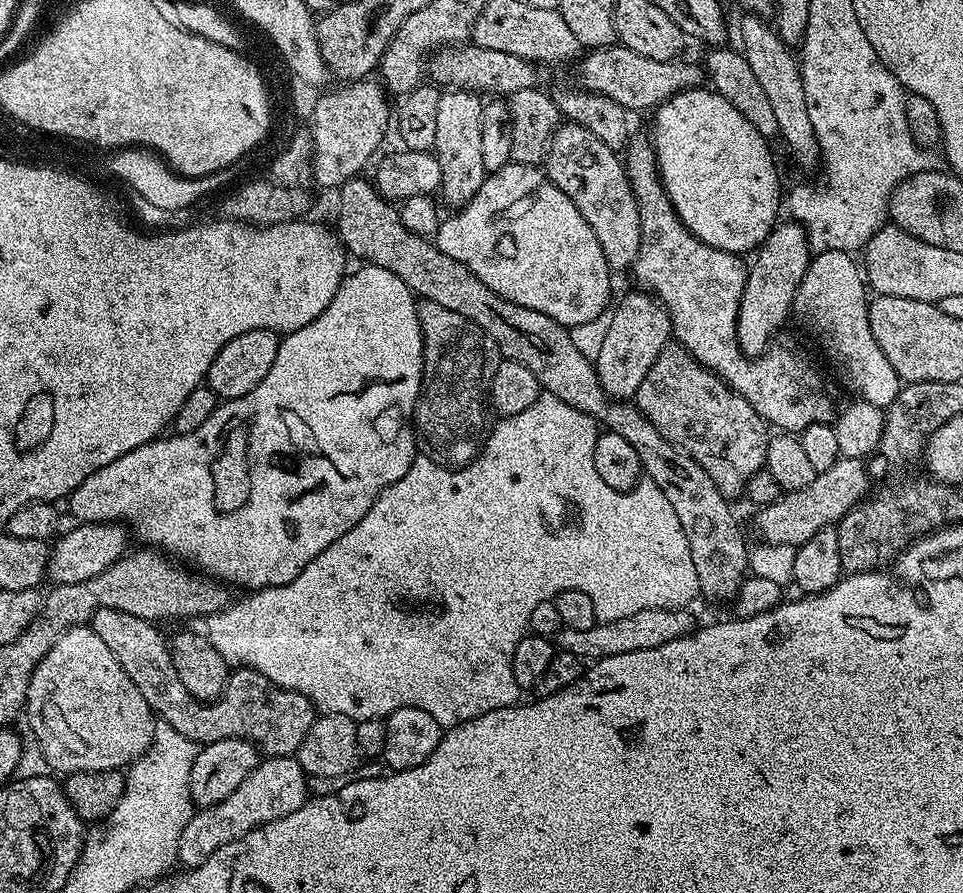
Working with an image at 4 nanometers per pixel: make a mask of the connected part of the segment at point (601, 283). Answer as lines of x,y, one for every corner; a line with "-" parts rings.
510,163
502,170
485,175
482,190
478,190
478,194
474,194
474,198
455,214
452,214
449,220
448,217
441,219
434,243
437,248
442,250
442,254
450,254
450,258
465,264
481,282
490,286
490,290
494,290
494,294
498,294
510,302
518,302
518,306
538,310
538,314
546,314
550,318
554,318
554,322
564,325
569,330
576,330
579,324
588,324
591,320
598,319
604,311
606,311
605,313
609,311
608,299
612,296
611,278
613,279
613,277
610,275
606,258
602,254
602,246
598,246
598,238
594,238
594,230
586,222
586,218
582,218
578,206
574,206
574,202
570,202
570,198
566,198
566,194
562,194
562,190
558,190
558,186
554,186
539,167
530,164

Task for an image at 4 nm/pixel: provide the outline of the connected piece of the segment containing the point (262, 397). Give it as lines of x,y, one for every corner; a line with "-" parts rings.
364,264
357,272
349,271
345,275
330,306
326,306
326,310
322,310
322,314
318,314
314,322
287,333
281,339
278,358
274,358
270,374
266,374
266,378
262,378
262,382
258,382
258,386
254,386
250,394
217,403
214,414
210,414
210,418
206,418
206,422
202,422
198,430
190,430
190,434
172,434
169,440
157,438
122,454
122,458
110,462
110,466
94,470
94,474
90,474
90,478
86,478
72,492
72,512
77,516
77,521
86,524
123,522
134,536
136,531
141,545
151,546
184,562
193,560
201,573
228,586
245,584
248,590
259,590
289,584
294,582
294,578
298,578
298,574
302,574
302,570
314,557
326,550
326,546
338,542
338,538
342,538
346,530
362,522
370,506
374,506
379,498
380,492
398,482
398,478
402,478
402,474
410,470
412,461
418,455
414,413
423,383
424,335
420,329
417,297
406,286
406,282
398,278
398,274
373,264

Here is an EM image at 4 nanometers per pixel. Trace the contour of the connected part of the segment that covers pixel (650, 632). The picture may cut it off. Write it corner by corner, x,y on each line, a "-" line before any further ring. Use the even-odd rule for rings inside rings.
684,608
638,610
638,614
629,614
626,618
597,622
590,626
590,630
564,628
558,637
558,648
585,662
595,662
602,658
614,658
614,654
626,654
630,650
654,650
654,646
666,646
666,642
691,636
693,631
692,616

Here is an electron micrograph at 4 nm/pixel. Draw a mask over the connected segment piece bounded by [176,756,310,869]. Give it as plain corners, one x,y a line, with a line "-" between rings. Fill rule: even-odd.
291,756
261,759
260,765
246,778
246,782
242,782
242,786
238,786
238,790
234,790
234,794
230,794
230,798
222,798
222,802
214,806
193,811
178,842
177,861
185,869
202,866
202,862
210,858
214,850
242,838
250,830
260,828
266,822
294,814
294,810
301,808
309,798
308,776
302,770
299,760

